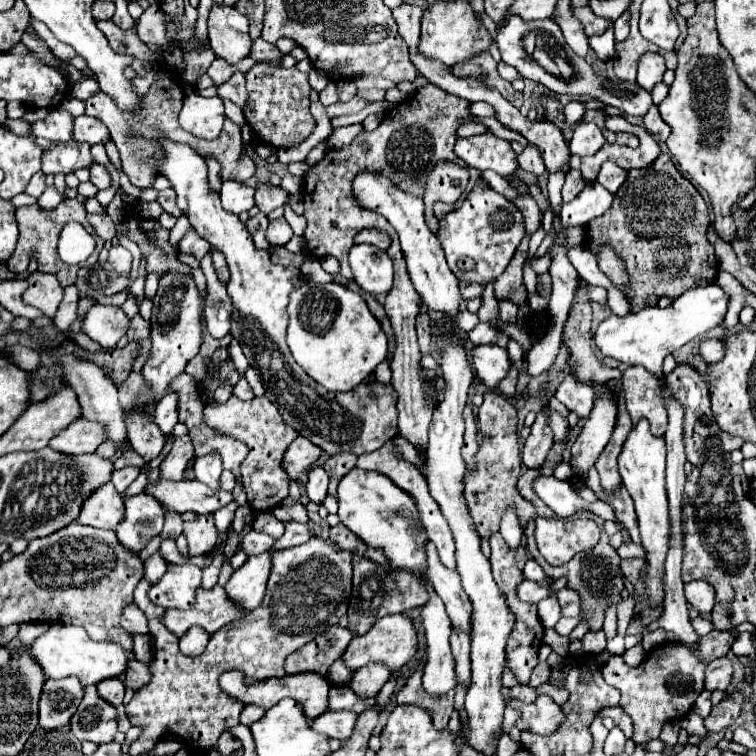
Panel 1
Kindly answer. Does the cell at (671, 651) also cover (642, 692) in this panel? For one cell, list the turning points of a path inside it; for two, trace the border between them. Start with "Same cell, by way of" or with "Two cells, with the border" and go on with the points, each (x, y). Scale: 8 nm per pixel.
Same cell, by way of (662, 673)

